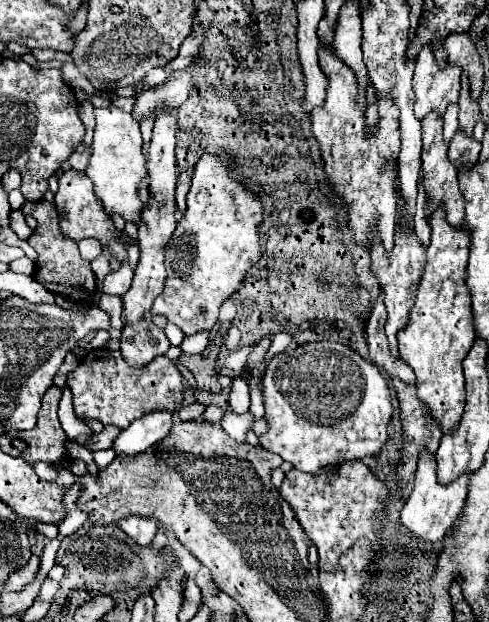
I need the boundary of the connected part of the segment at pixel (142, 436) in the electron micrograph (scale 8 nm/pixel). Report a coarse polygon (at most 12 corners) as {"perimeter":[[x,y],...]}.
{"perimeter":[[171,411],[133,421],[113,441],[117,457],[139,455],[165,439]]}

